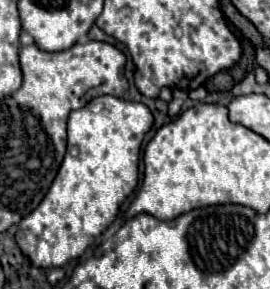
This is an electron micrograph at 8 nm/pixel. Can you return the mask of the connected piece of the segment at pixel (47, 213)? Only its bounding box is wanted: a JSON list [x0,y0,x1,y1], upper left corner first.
[16,96,152,268]

